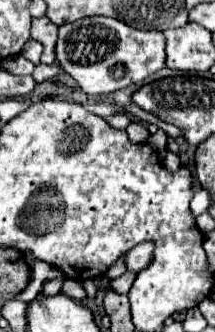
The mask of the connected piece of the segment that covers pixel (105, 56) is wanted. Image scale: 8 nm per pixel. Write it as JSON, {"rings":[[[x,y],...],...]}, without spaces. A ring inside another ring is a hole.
{"rings":[[[106,16],[82,18],[58,26],[56,62],[86,94],[106,96],[126,86],[140,84],[164,68],[164,34],[158,30],[136,30]]]}

